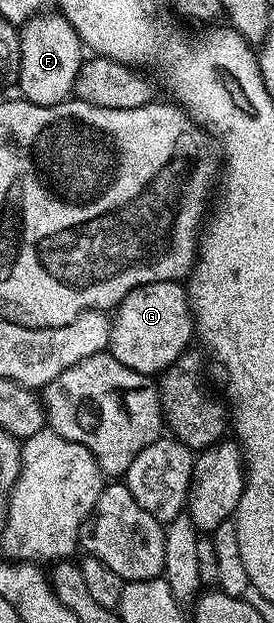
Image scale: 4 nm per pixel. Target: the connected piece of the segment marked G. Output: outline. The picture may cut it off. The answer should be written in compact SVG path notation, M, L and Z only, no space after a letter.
M182 281L150 282L133 288L133 292L129 292L129 296L125 296L114 311L109 353L121 364L125 364L125 368L155 376L169 369L181 357L183 351L192 345L191 334L193 338L193 306L189 301L188 287Z

